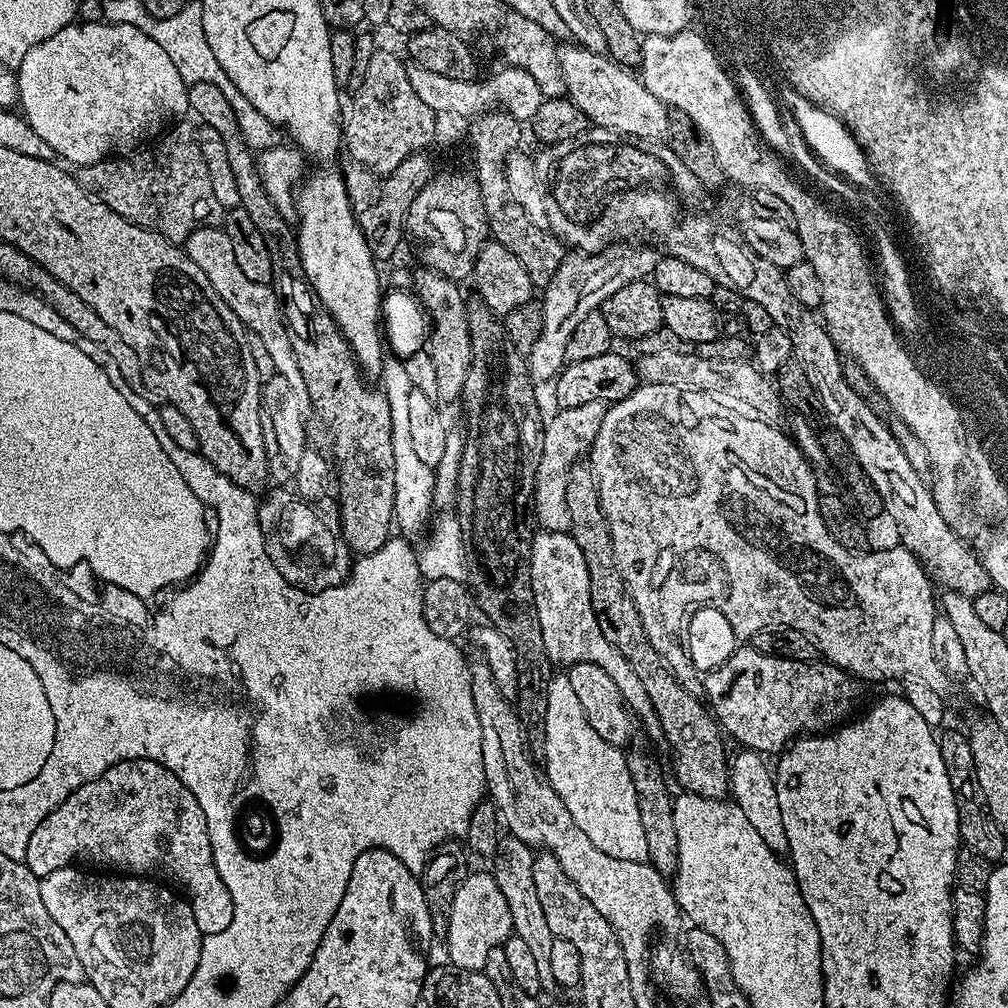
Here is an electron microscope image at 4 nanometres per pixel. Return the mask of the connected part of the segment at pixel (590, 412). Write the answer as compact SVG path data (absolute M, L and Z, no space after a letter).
M605 401L586 402L582 406L560 408L557 416L553 415L548 420L551 427L544 431L542 458L538 462L538 474L531 502L535 523L537 520L543 531L568 532L571 529L572 523L566 506L566 486L569 484L574 465L581 459L579 456L589 455L607 409L608 404Z

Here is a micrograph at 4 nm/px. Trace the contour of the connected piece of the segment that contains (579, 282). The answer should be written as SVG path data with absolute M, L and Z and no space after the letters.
M616 242L596 253L585 253L579 250L567 251L562 262L547 279L545 300L541 304L543 310L543 330L538 338L537 347L543 350L542 355L534 352L529 358L529 371L559 373L567 361L566 346L570 336L578 328L578 324L586 315L603 307L605 301L622 290L630 282L647 279L655 271L660 261L659 251L646 246L630 246Z

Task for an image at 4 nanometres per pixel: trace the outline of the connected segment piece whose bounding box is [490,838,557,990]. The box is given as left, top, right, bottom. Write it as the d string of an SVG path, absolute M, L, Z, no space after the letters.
M505 838L500 841L496 855L491 857L490 871L496 877L498 888L502 890L502 896L506 898L506 904L510 906L512 915L512 931L518 937L526 941L526 947L534 954L534 963L538 966L538 978L540 979L541 989L555 989L557 987L554 978L554 970L550 970L550 946L554 939L550 926L546 923L546 914L542 914L542 902L538 902L538 889L534 886L534 870L532 867L535 862L534 850L526 842L515 838Z

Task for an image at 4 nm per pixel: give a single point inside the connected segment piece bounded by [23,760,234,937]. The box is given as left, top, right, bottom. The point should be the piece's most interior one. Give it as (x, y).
(137, 817)

